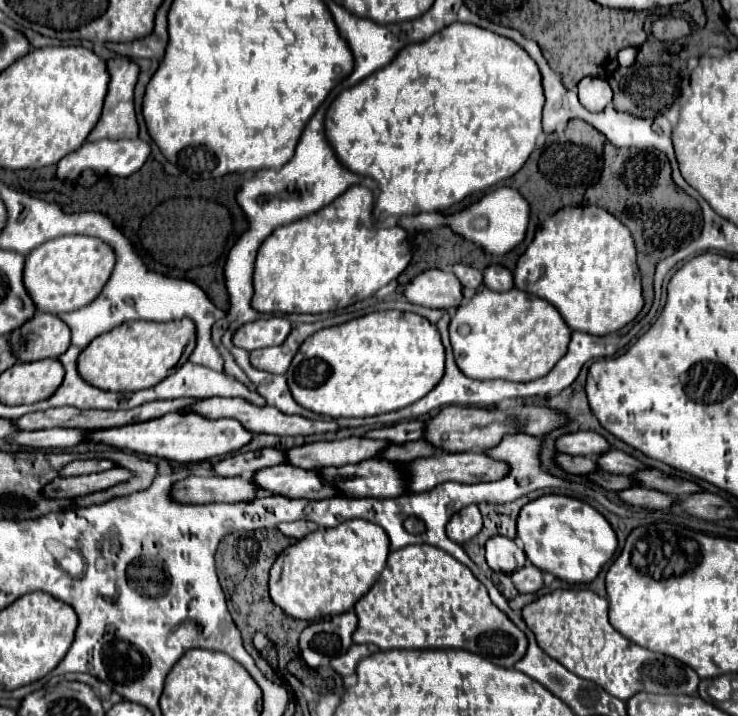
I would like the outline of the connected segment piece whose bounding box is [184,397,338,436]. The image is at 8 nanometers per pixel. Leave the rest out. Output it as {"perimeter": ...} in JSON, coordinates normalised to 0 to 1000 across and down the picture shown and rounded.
{"perimeter":[[[285,554],[285,557],[271,557],[266,563],[260,563],[257,568],[249,568],[249,577],[266,577],[266,580],[274,580],[279,585],[301,585],[301,582],[312,582],[312,585],[320,585],[325,588],[325,594],[331,594],[333,602],[347,606],[366,606],[377,609],[419,609],[428,605],[440,605],[446,602],[457,602],[458,594],[453,588],[420,588],[415,582],[407,582],[407,580],[388,580],[382,577],[379,571],[374,568],[366,568],[366,566],[358,566],[358,568],[350,568],[350,566],[341,566],[336,560],[325,560],[325,557],[301,557],[301,554]]]}

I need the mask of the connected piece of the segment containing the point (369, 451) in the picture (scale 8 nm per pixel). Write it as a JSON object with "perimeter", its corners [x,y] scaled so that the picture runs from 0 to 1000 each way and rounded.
{"perimeter":[[[455,613],[455,616],[431,616],[409,624],[396,624],[388,630],[388,647],[407,655],[428,655],[428,652],[461,652],[472,647],[488,647],[493,641],[504,641],[515,627],[520,627],[523,616],[507,613]]]}

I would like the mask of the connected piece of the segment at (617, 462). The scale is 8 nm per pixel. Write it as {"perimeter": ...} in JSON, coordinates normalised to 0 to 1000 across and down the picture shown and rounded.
{"perimeter":[[[835,627],[818,630],[818,633],[808,641],[808,649],[810,649],[810,655],[816,655],[816,658],[843,661],[843,663],[859,661],[862,655],[873,655],[873,649],[870,649],[864,641],[854,638],[854,635],[846,633],[846,630],[835,630]]]}

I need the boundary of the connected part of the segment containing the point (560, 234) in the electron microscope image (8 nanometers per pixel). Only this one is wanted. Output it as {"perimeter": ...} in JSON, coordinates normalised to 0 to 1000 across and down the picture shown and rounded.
{"perimeter":[[[808,286],[762,289],[748,303],[743,303],[737,314],[726,320],[724,334],[715,339],[713,351],[702,359],[696,376],[696,401],[732,418],[743,418],[743,423],[748,423],[759,434],[759,440],[764,443],[767,454],[775,462],[824,468],[851,454],[873,426],[862,362],[856,328],[824,295]]]}

